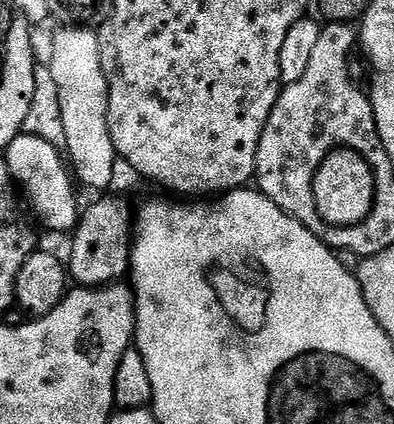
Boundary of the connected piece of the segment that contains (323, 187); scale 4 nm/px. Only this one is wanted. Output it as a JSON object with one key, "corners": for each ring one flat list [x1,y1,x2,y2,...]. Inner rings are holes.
{"corners":[[364,152,322,154,312,172,312,206,320,226,324,226,324,232,368,228,372,214,378,210,378,172,370,162,370,158],[332,210,342,210,342,224,340,224,340,214,334,216,330,214],[344,210,346,210,346,228,344,228]]}

